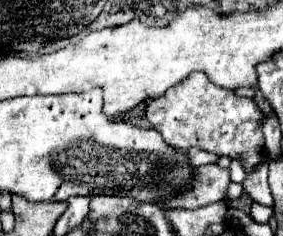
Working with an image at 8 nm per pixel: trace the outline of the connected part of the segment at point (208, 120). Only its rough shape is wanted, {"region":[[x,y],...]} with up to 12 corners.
{"region":[[196,71],[146,117],[174,149],[264,163],[262,111]]}

